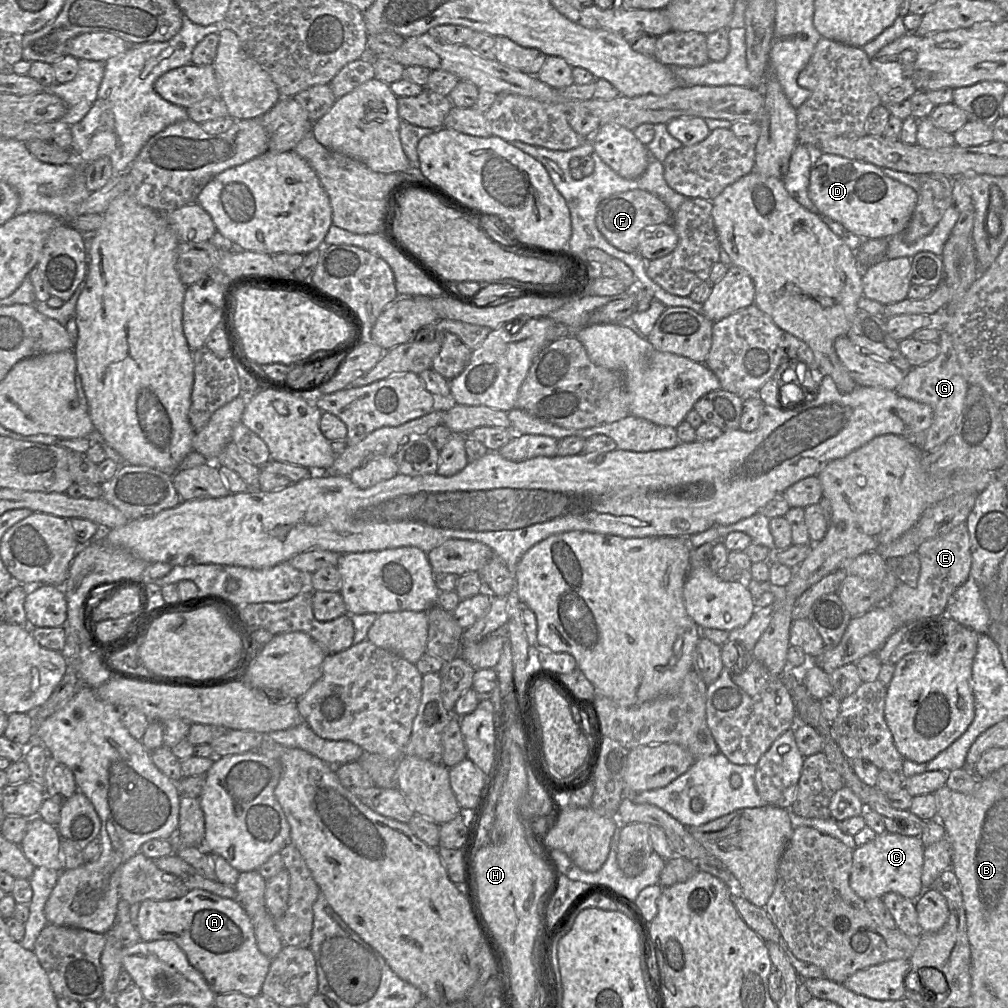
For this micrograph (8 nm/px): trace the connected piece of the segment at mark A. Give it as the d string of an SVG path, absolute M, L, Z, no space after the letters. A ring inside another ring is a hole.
M193 889L188 891L183 897L172 900L144 900L143 902L140 903L135 927L139 932L141 940L143 941L153 941L153 940L174 941L186 954L189 963L203 975L209 987L215 994L237 992L253 998L256 998L258 995L261 994L262 985L269 971L269 967L272 960L267 956L265 956L259 950L256 942L252 921L249 918L246 911L244 910L241 903L237 899L220 897L214 893L202 889Z

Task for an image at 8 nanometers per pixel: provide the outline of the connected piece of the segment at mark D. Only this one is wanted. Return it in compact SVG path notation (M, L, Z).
M817 153L810 172L808 195L821 215L868 240L901 235L909 224L918 194L910 186L886 176L872 163Z

